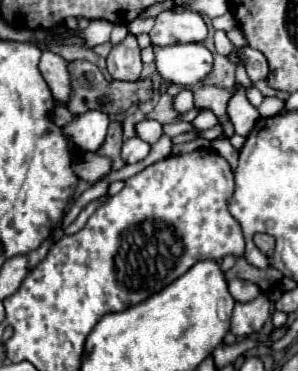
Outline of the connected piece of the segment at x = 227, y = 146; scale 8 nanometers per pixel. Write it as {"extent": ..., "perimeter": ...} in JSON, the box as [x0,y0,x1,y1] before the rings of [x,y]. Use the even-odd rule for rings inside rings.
{"extent":[212,136,238,172],"perimeter":[[[218,136],[218,138],[212,142],[212,148],[214,148],[222,158],[228,160],[228,164],[232,166],[232,172],[234,172],[234,168],[236,168],[236,164],[238,164],[238,152],[232,148],[230,140],[224,138],[224,136]]]}

